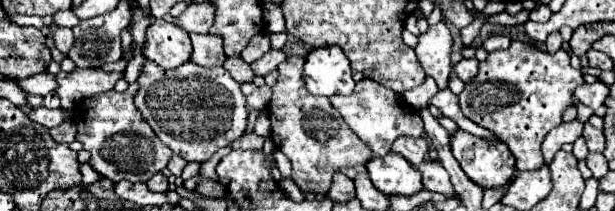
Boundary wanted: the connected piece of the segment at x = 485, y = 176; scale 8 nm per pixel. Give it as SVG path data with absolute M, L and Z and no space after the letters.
M457 129L451 135L451 151L465 175L483 189L503 187L515 173L513 155L501 141L481 139Z

